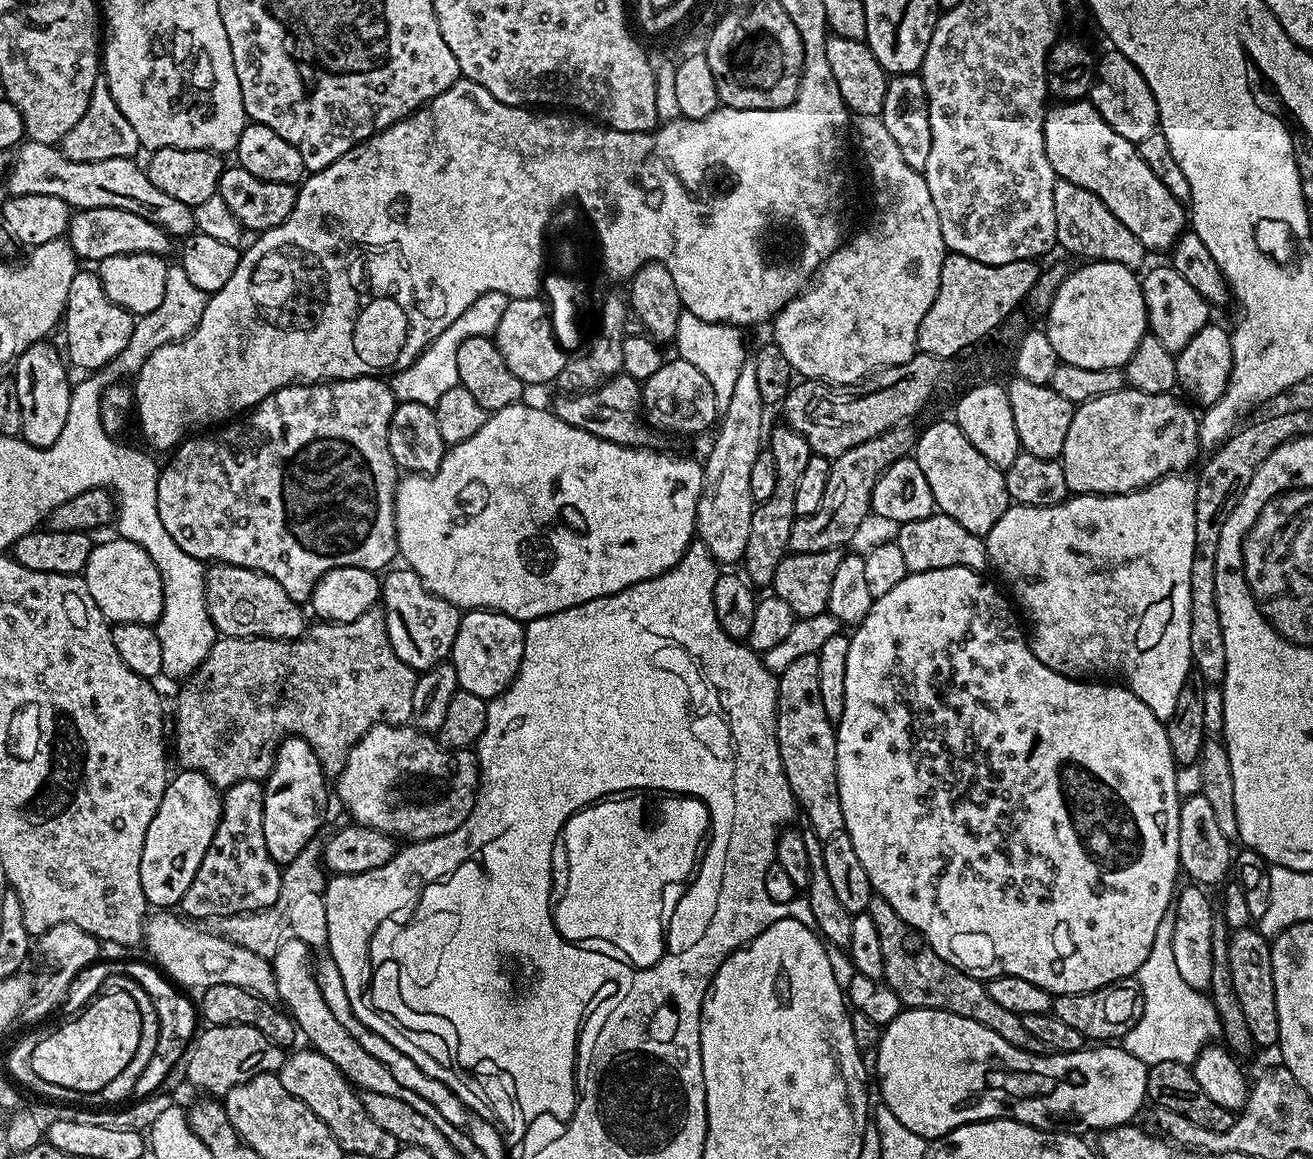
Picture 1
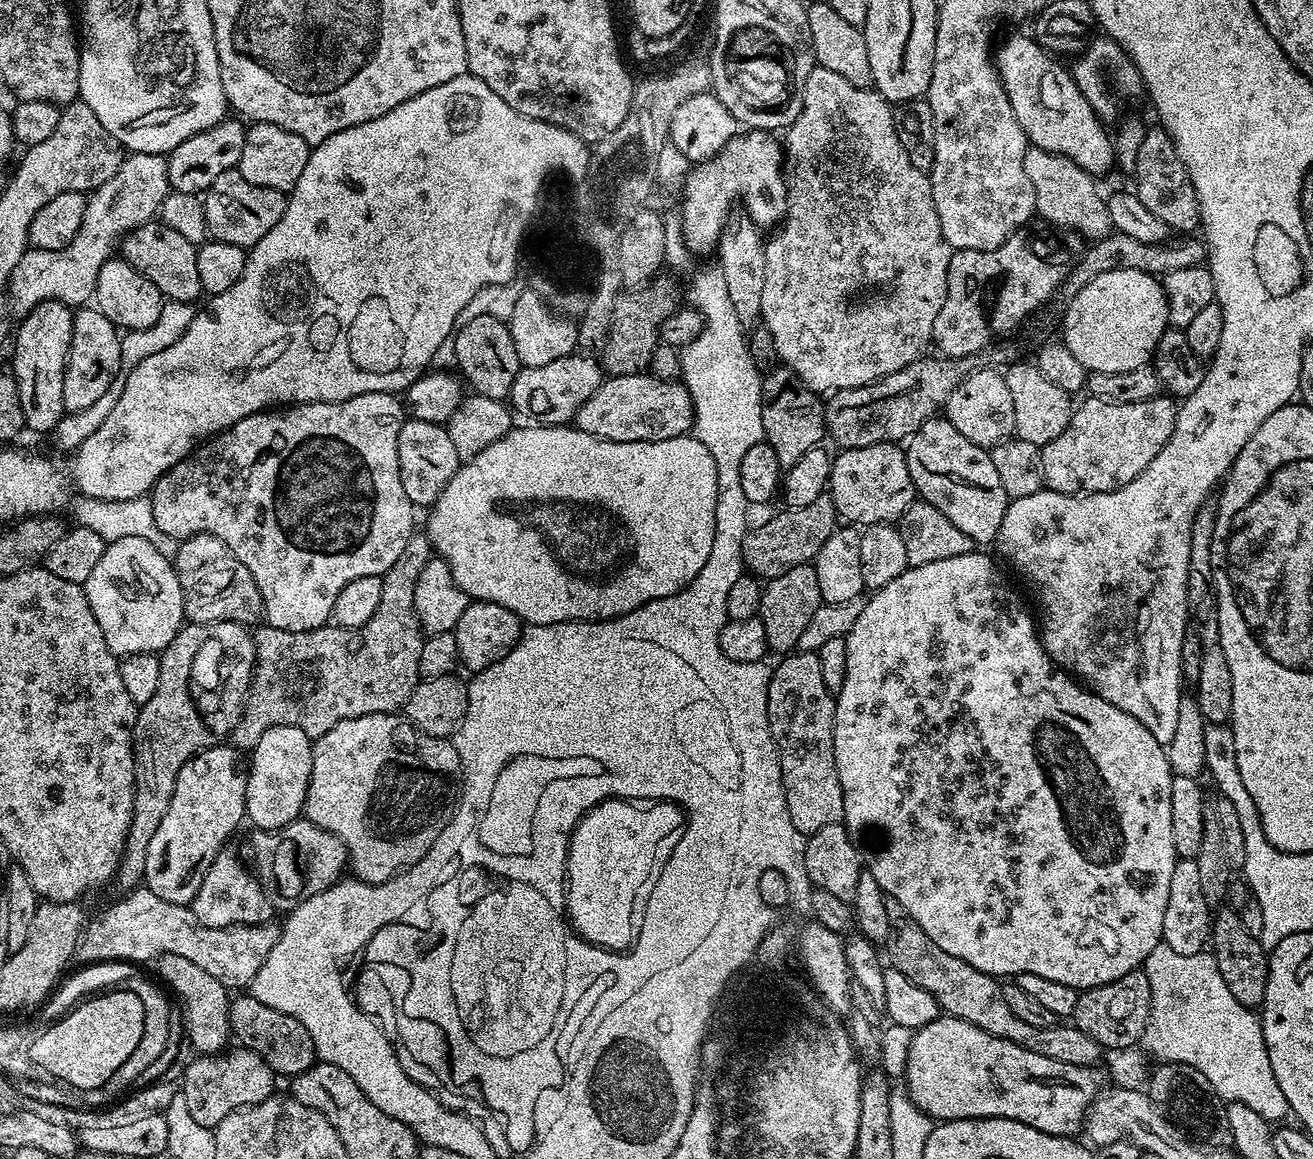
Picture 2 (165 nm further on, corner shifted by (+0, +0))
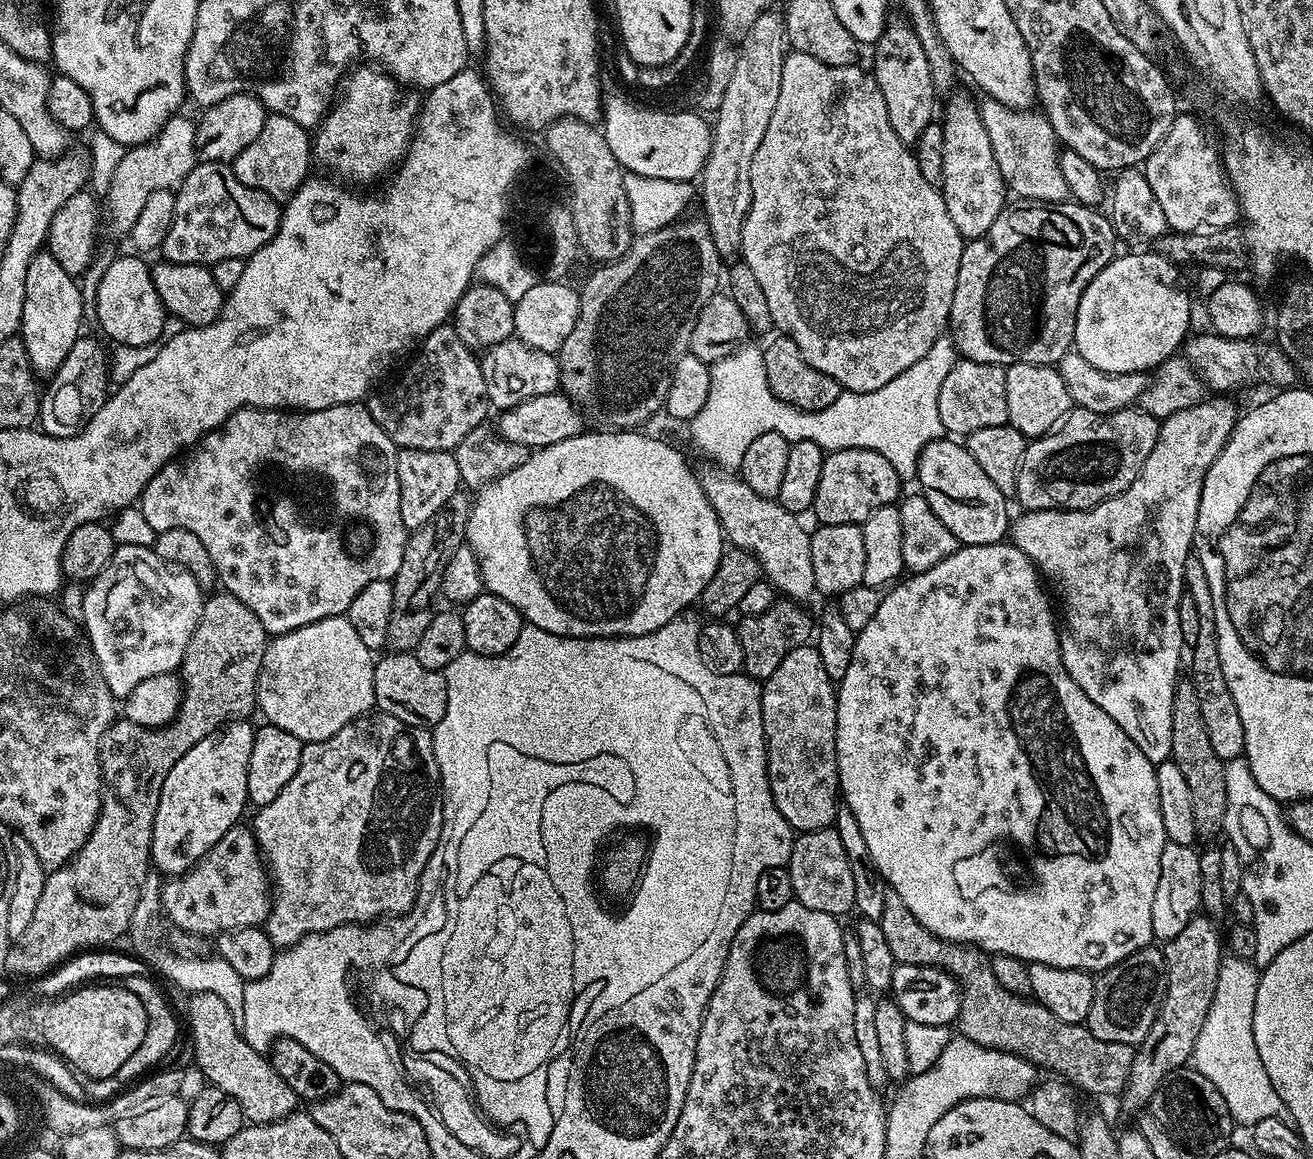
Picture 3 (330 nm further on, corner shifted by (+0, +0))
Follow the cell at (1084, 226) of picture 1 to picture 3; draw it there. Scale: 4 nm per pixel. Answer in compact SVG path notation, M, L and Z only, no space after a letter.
M987 98L981 99L978 107L980 121L982 126L986 126L986 134L990 134L990 146L998 168L1002 170L1005 185L1028 202L1059 204L1067 201L1068 186L1066 178L1062 178L1060 165L1062 148L1054 134L1054 126L1050 126L1043 111L1011 108Z

